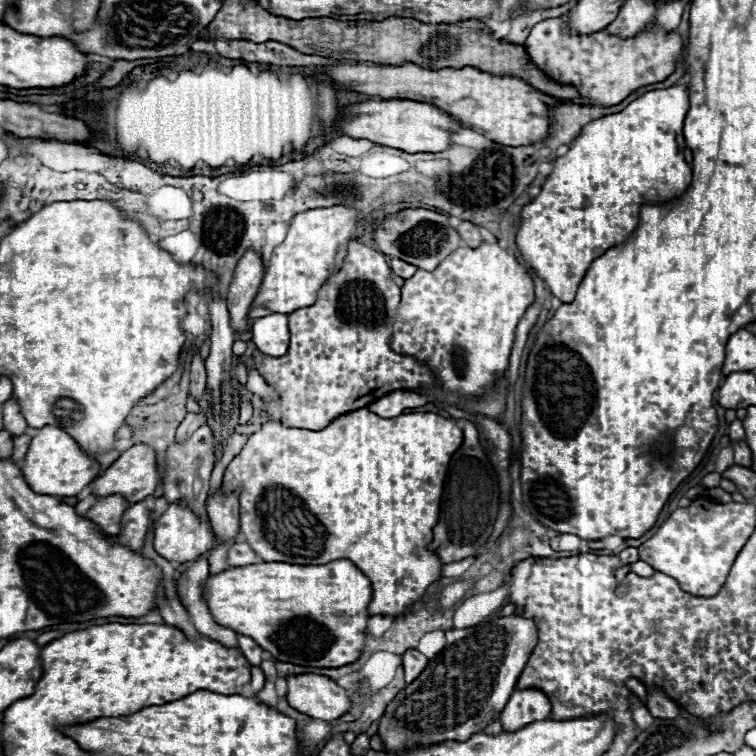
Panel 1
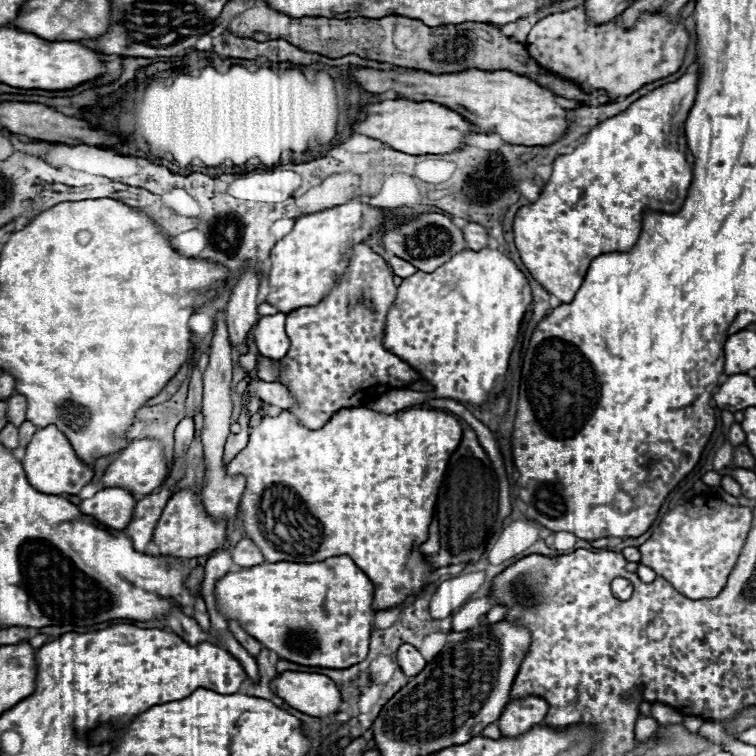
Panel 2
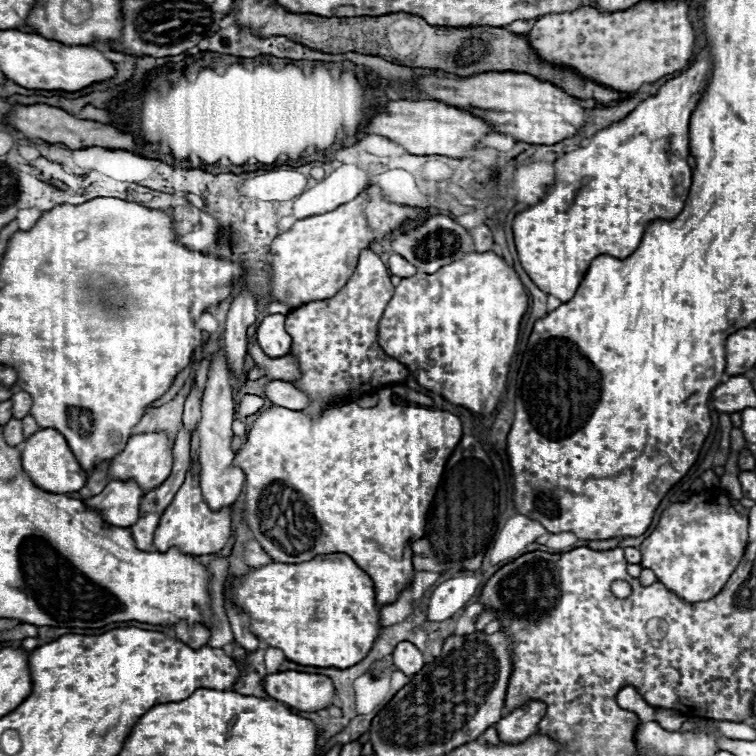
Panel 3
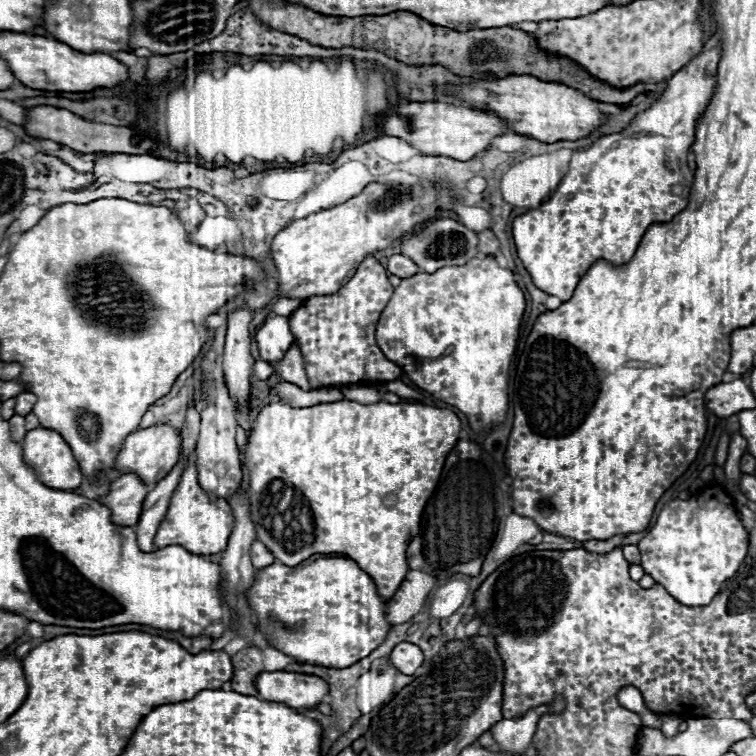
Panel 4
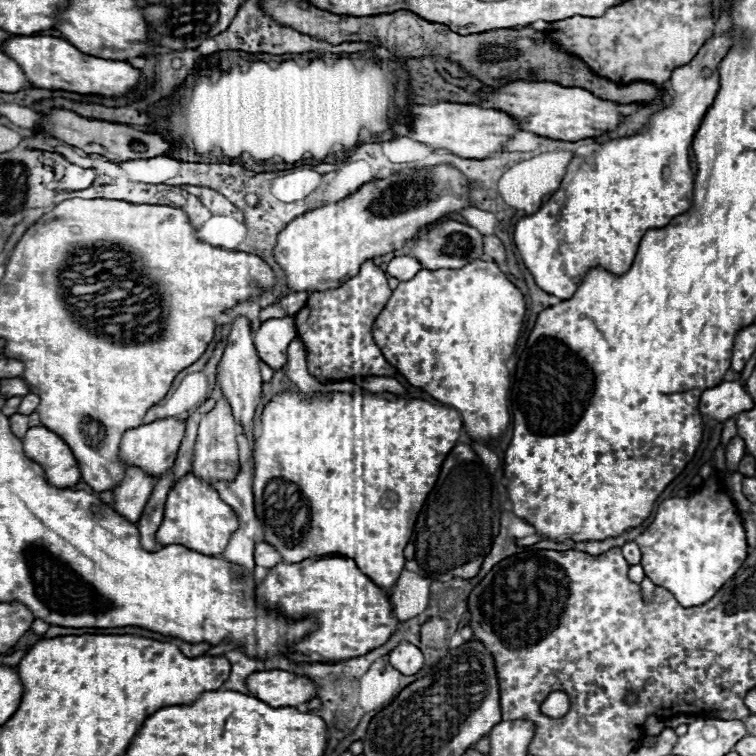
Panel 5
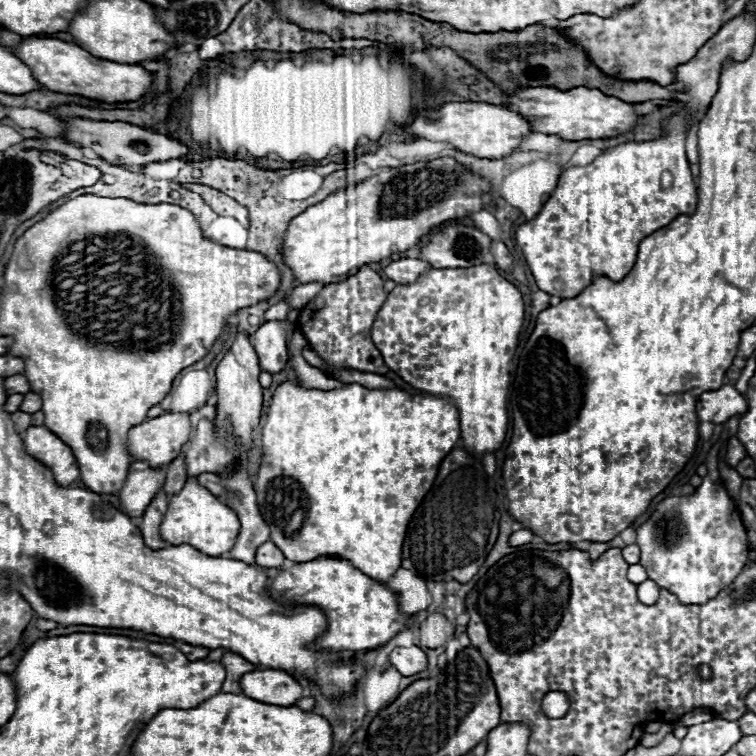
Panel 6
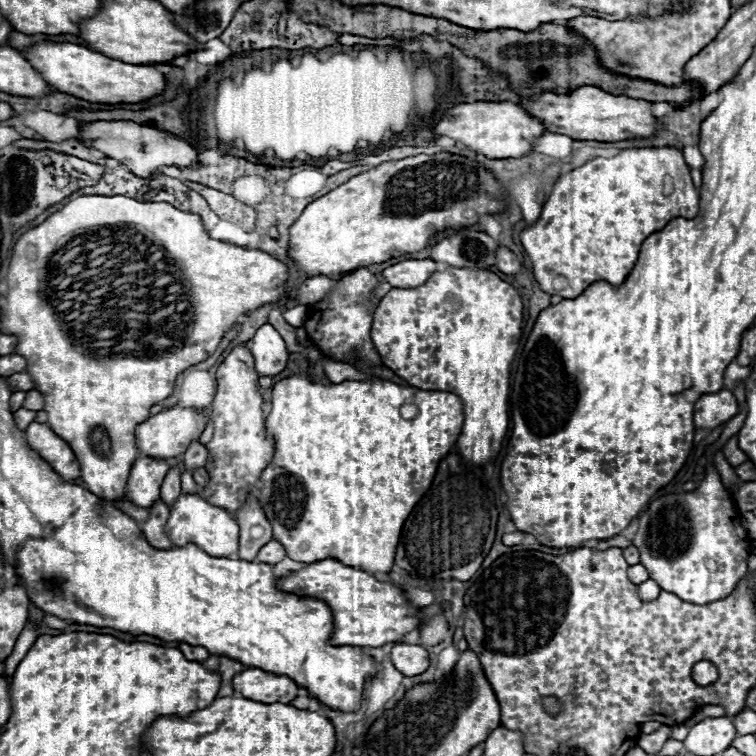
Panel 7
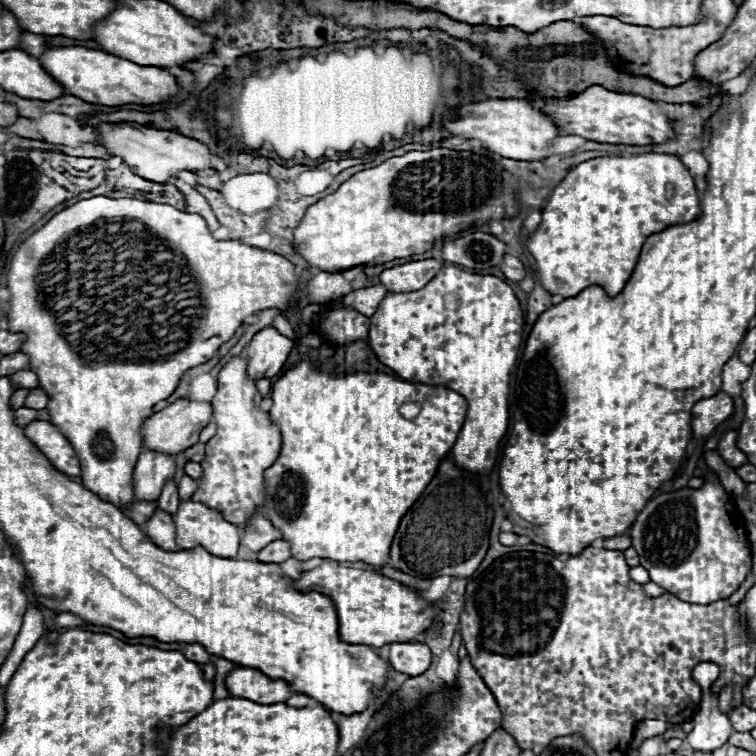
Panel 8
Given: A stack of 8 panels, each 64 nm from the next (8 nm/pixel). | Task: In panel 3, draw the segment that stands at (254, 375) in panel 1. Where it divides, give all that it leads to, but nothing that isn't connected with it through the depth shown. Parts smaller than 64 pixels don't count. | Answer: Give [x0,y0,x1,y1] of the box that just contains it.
[264,380,308,410]

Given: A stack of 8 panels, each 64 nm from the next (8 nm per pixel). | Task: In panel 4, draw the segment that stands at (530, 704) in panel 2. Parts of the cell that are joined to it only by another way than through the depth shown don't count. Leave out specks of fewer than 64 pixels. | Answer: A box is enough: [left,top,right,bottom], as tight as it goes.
[492,706,548,752]

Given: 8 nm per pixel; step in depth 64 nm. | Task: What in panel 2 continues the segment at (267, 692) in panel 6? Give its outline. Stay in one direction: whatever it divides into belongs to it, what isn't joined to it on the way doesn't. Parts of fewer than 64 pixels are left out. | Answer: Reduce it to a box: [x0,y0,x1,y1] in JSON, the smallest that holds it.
[272,672,340,718]

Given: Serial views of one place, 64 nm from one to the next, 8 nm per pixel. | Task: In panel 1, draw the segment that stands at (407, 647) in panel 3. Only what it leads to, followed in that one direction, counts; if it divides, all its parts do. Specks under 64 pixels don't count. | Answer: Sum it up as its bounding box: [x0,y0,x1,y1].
[402,650,428,684]

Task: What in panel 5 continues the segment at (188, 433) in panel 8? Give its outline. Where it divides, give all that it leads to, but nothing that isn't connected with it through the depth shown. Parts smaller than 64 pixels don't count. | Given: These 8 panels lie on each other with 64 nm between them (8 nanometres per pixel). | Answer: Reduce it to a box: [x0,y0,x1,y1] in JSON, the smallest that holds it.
[120,418,184,478]

